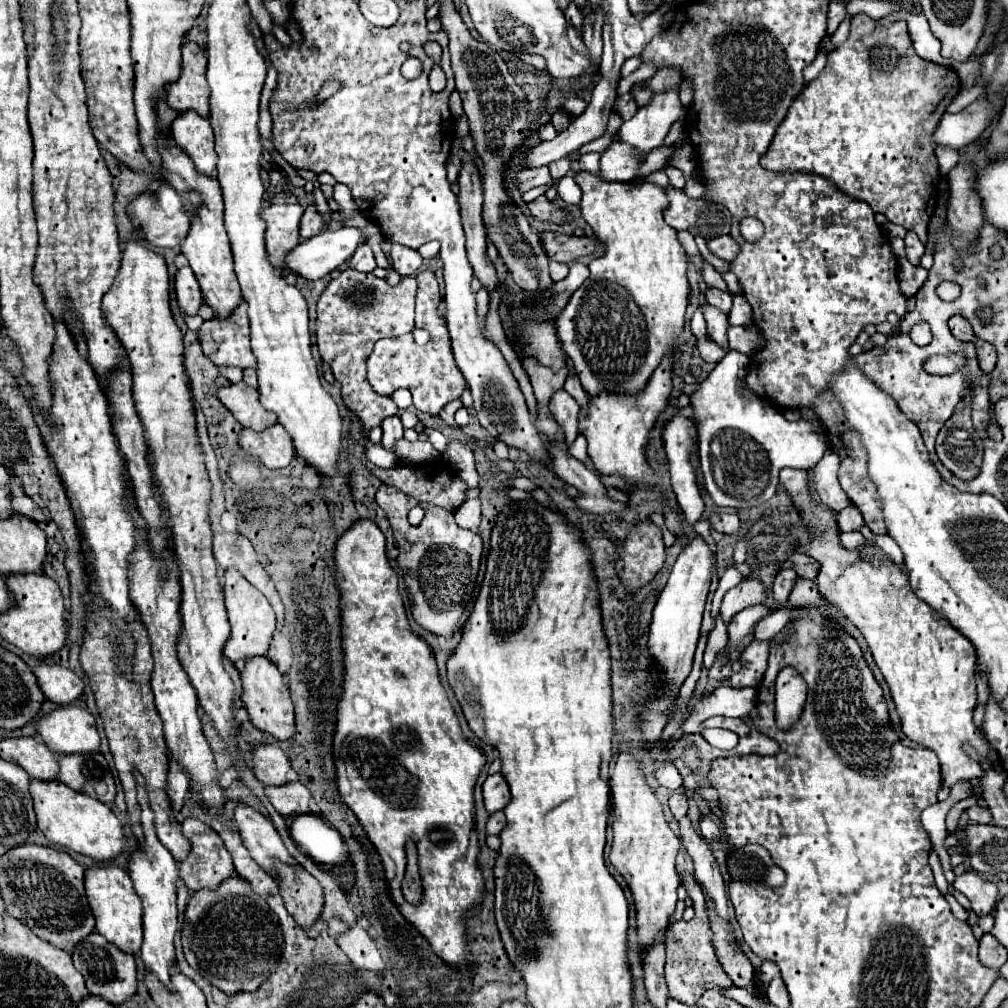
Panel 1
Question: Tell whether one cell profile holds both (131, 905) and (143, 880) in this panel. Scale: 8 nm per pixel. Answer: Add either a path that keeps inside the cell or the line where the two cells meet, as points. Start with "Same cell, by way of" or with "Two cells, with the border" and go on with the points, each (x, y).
Two cells, with the border (127, 870), (134, 884), (134, 891), (136, 891), (140, 901), (142, 901), (143, 943), (140, 952)

